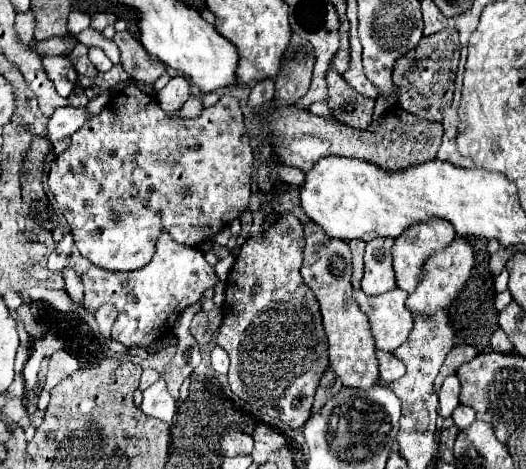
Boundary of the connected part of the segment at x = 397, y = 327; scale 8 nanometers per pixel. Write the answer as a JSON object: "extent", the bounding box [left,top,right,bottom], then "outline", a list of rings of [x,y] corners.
{"extent":[352,288,414,352],"outline":[[[354,288],[352,298],[358,304],[358,308],[368,316],[370,330],[378,350],[392,352],[406,342],[412,330],[414,316],[404,306],[408,298],[404,290],[394,288],[378,296],[368,296],[362,290]]]}

